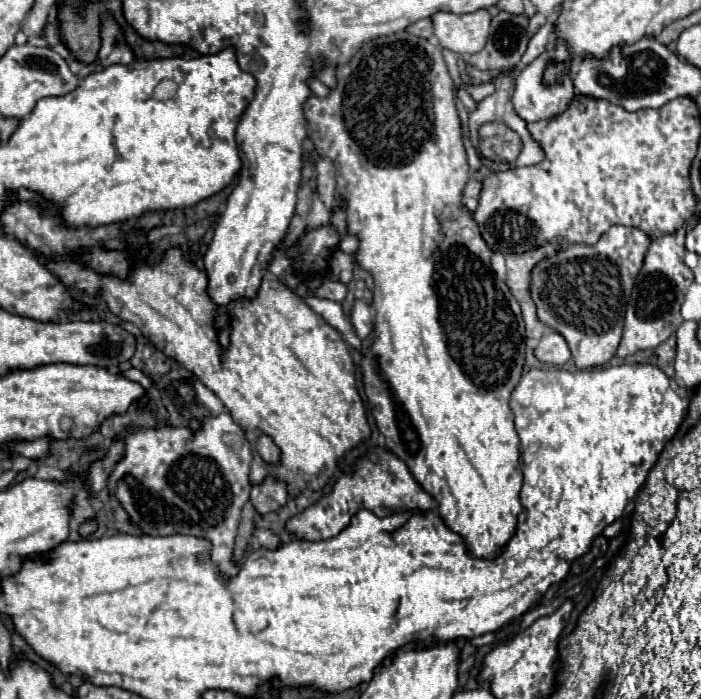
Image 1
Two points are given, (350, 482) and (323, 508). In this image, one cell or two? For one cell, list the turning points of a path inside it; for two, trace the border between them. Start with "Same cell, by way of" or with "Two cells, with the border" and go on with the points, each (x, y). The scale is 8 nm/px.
Same cell, by way of (330, 499)

